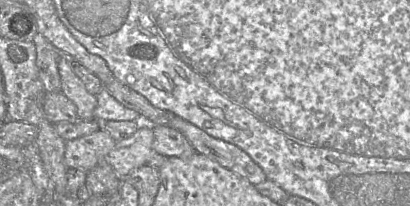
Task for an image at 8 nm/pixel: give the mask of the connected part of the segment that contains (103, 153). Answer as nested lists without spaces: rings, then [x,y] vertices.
[[[104,128],[66,141],[65,163],[68,168],[79,168],[88,172],[104,161],[116,142]]]

